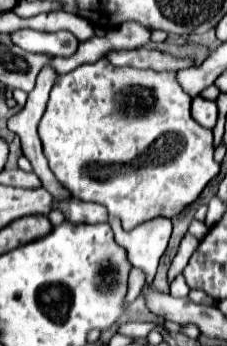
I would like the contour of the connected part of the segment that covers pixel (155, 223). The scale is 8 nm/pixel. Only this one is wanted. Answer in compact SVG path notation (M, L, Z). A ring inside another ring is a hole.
M155 217L151 221L145 221L143 225L137 225L131 231L123 231L119 219L113 219L111 227L115 233L115 241L127 249L127 259L131 261L131 267L141 269L145 275L145 283L151 285L159 259L171 237L171 219Z

